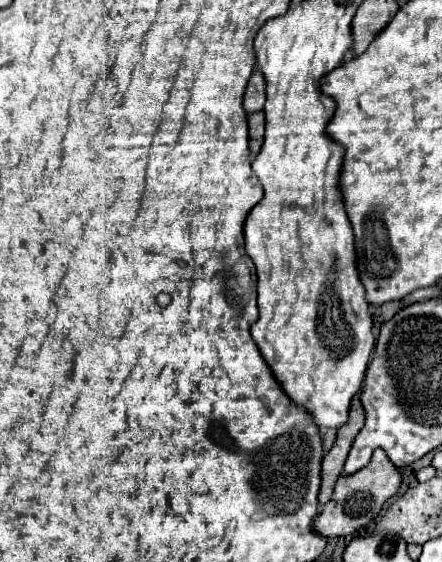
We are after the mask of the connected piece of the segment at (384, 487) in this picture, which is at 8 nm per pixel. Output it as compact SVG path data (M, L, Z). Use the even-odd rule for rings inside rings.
M376 449L370 463L362 469L362 473L344 475L336 481L332 499L322 507L322 511L314 519L314 529L322 537L340 537L354 535L358 529L368 525L382 509L386 499L390 499L400 487L400 471L390 463L382 449Z

